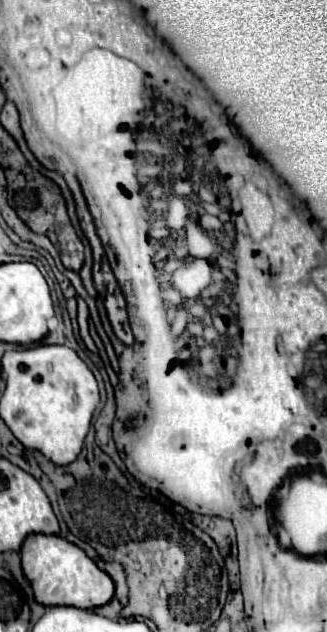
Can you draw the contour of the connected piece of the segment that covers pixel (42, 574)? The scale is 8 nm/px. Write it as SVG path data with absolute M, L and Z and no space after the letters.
M30 534L20 550L22 570L32 584L36 602L44 606L76 606L76 608L98 608L112 600L114 582L112 578L96 566L92 558L86 556L76 544L48 534Z

